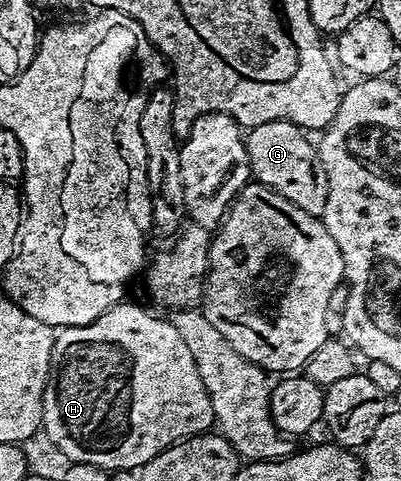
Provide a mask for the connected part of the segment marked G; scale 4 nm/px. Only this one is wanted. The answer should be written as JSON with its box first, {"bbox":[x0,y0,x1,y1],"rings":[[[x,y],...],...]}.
{"bbox":[245,119,329,217],"rings":[[[286,119],[268,121],[264,125],[249,128],[245,136],[246,152],[250,158],[250,170],[257,182],[282,195],[292,205],[304,209],[309,215],[322,217],[329,195],[324,165],[318,155],[318,147],[305,139],[303,128]]]}

